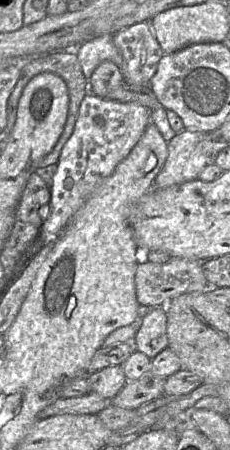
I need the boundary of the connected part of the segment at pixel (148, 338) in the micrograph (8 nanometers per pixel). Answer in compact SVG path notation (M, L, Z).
M153 307L142 318L141 327L131 343L136 351L144 353L147 357L153 359L168 347L166 330L167 317L164 307Z

